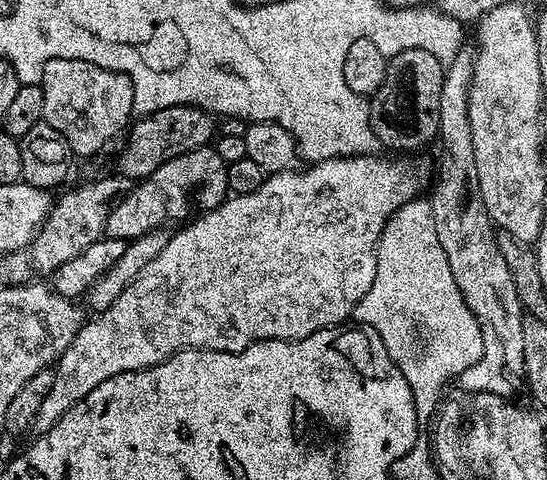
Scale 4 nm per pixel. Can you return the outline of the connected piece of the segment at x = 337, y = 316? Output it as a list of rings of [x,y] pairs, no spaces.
[[[378,155],[337,156],[331,160],[311,163],[303,172],[298,172],[299,170],[275,172],[267,175],[263,179],[262,185],[256,190],[252,190],[252,194],[231,195],[223,200],[220,206],[203,211],[199,220],[191,219],[186,222],[191,222],[191,224],[183,223],[181,225],[183,228],[175,236],[171,235],[167,239],[164,250],[160,250],[160,254],[156,254],[156,258],[152,258],[152,262],[148,262],[148,266],[144,266],[144,270],[140,270],[140,274],[126,287],[124,294],[120,294],[120,298],[116,298],[116,302],[112,302],[112,306],[108,306],[108,310],[91,315],[83,323],[76,338],[72,338],[72,342],[64,350],[62,357],[53,365],[52,390],[48,390],[44,402],[40,402],[40,410],[36,410],[33,431],[41,434],[52,430],[56,421],[72,406],[76,406],[76,402],[80,402],[85,396],[92,394],[92,390],[96,390],[96,386],[100,386],[100,382],[104,382],[116,374],[139,372],[142,368],[163,364],[169,356],[175,356],[177,352],[184,352],[187,348],[207,348],[217,352],[243,352],[248,346],[261,340],[299,340],[308,338],[308,334],[316,334],[325,328],[345,325],[353,317],[360,298],[364,298],[364,294],[368,294],[368,289],[372,286],[372,278],[376,278],[378,238],[384,226],[390,221],[391,214],[400,206],[415,199],[421,193],[418,191],[422,188],[422,172],[410,161],[413,159],[394,158],[398,160],[389,160],[386,156]]]

